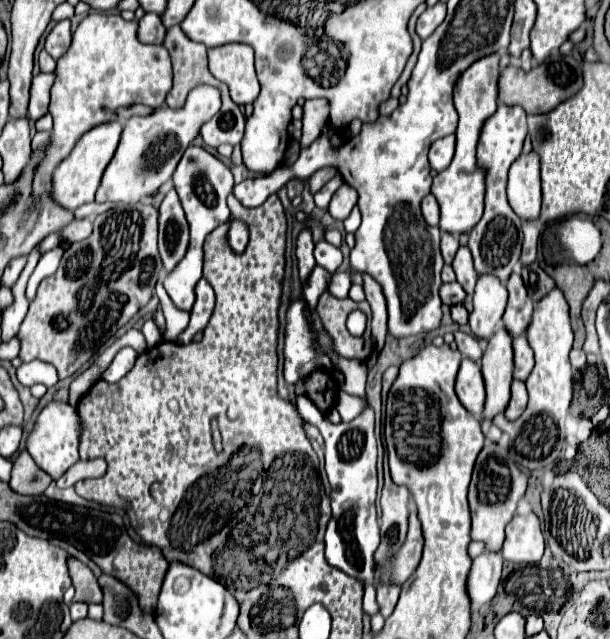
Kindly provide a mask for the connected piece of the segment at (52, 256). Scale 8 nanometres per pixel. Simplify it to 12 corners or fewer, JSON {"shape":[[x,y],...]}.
{"shape":[[65,248],[41,256],[27,282],[27,300],[35,300],[39,282],[55,274]]}

